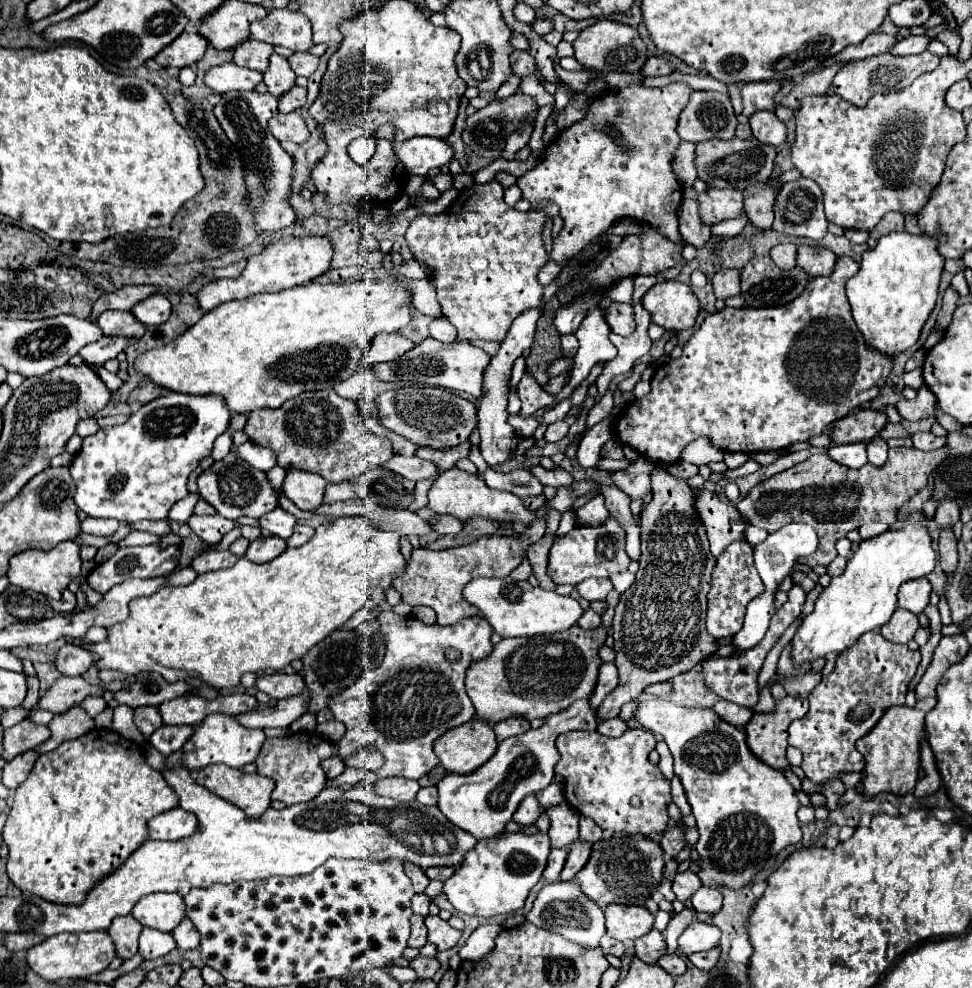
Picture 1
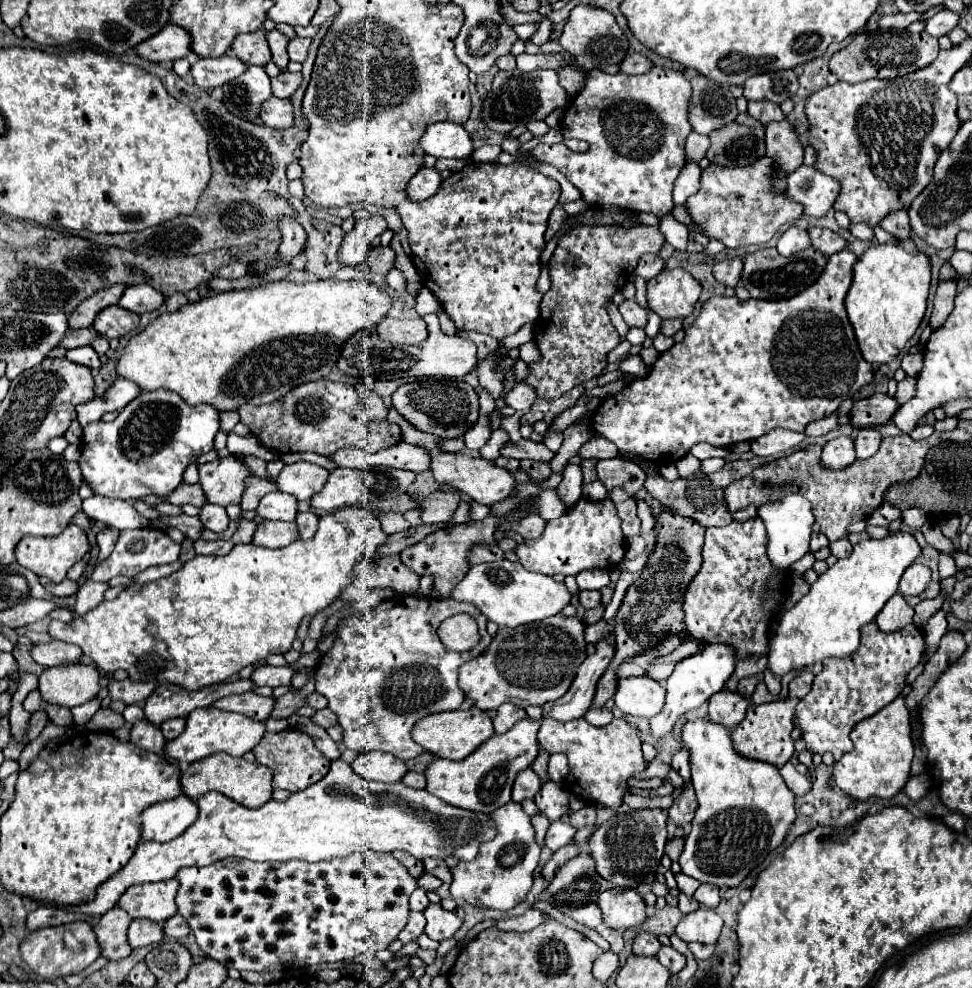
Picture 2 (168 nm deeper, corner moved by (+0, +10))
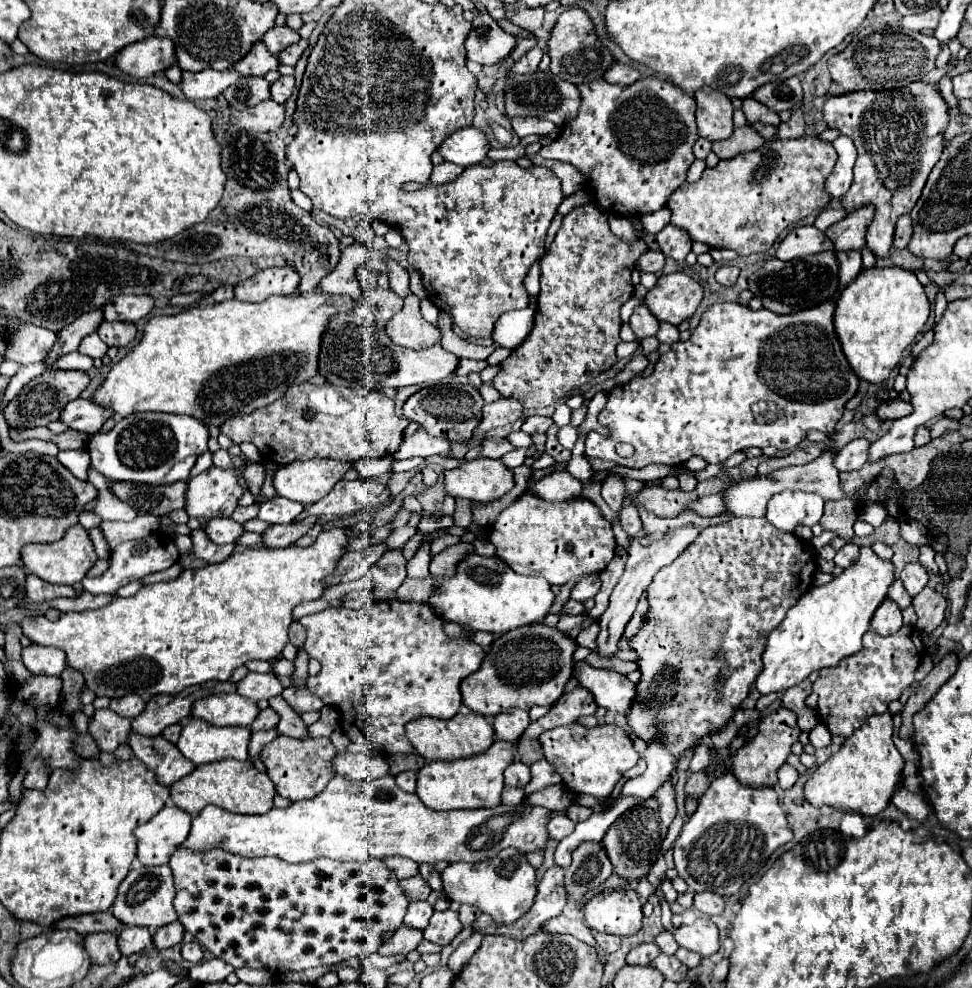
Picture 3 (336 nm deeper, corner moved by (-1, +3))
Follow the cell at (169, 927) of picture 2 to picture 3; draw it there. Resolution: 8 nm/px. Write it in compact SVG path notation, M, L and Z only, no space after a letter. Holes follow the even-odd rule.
M172 922L172 924L158 928L156 934L152 936L152 942L156 950L166 950L166 948L180 944L182 936L184 936L184 926L180 922Z

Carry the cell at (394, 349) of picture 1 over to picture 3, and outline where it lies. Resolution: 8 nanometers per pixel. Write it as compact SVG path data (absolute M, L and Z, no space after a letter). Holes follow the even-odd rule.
M414 294L404 298L404 308L386 324L386 334L392 338L392 342L414 350L430 348L442 338L438 326L422 318L420 300Z

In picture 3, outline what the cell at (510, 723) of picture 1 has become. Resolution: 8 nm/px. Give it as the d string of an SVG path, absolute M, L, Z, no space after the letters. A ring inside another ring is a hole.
M510 708L494 718L496 738L506 742L516 742L522 736L522 732L528 728L528 724L530 724L530 716L526 710Z

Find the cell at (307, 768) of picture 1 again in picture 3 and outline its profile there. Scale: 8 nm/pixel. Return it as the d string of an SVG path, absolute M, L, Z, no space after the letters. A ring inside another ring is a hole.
M278 736L270 744L264 746L260 760L266 764L266 768L268 768L266 774L276 784L276 792L280 796L296 802L296 800L308 800L324 790L328 780L334 776L332 766L330 766L334 754L336 754L336 748L332 746L332 742L328 738L296 740L296 738Z

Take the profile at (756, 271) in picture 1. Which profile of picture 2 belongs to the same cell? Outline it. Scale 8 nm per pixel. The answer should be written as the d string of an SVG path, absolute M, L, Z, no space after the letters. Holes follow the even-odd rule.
M763 247L745 257L741 285L755 299L789 299L789 297L797 295L799 291L803 291L805 287L809 287L811 283L815 283L817 277L821 275L825 263L827 263L825 255L821 255L813 247L799 251L791 257L781 257L775 247Z

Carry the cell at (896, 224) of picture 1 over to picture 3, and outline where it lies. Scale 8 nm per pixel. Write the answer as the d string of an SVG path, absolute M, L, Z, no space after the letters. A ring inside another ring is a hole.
M902 216L898 218L898 224L896 224L896 234L894 234L894 246L896 248L906 248L908 242L912 238L912 220L910 216Z

